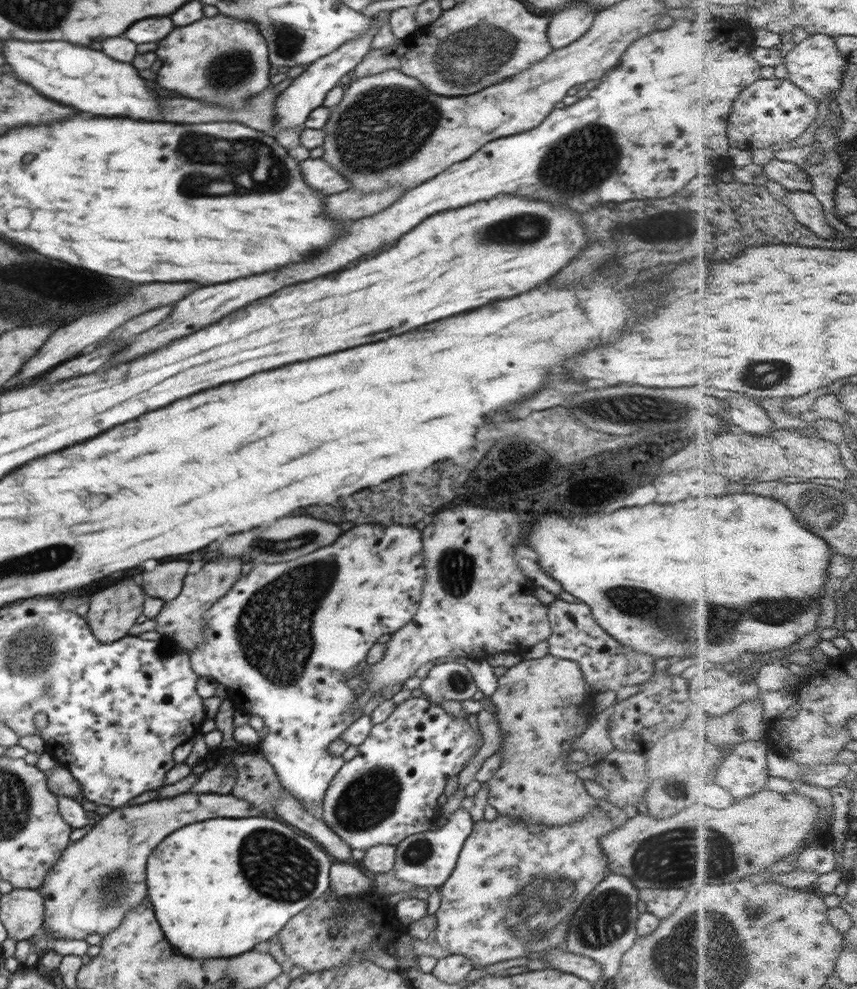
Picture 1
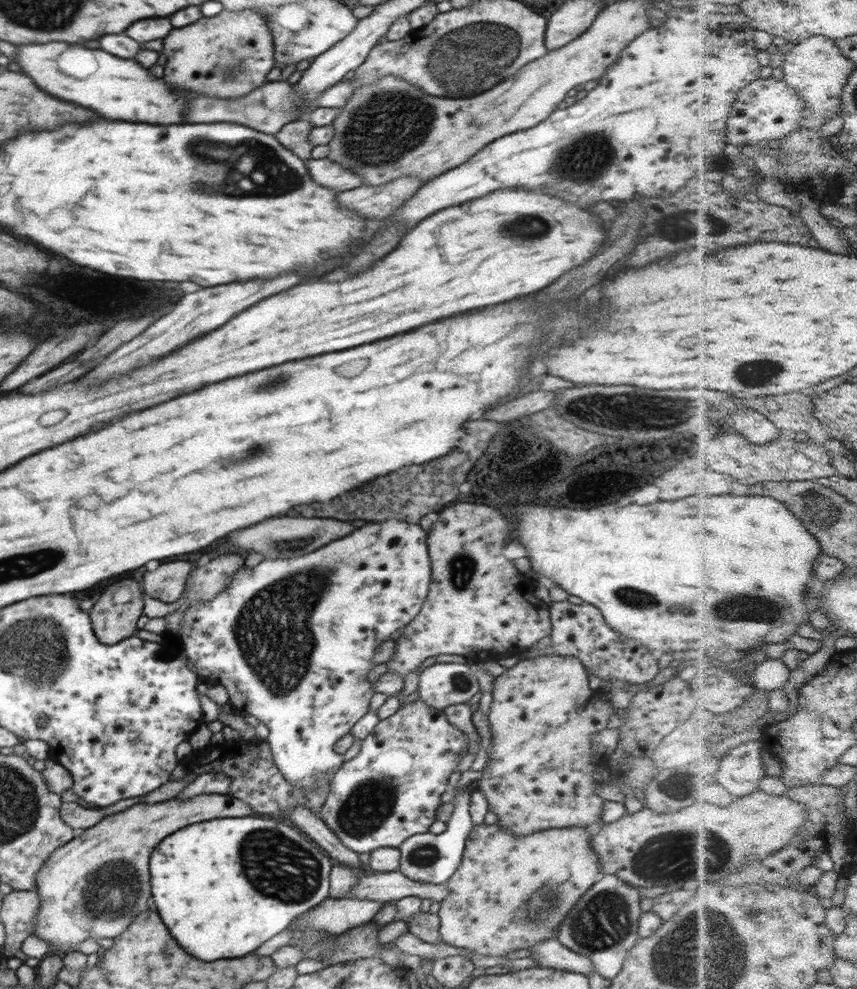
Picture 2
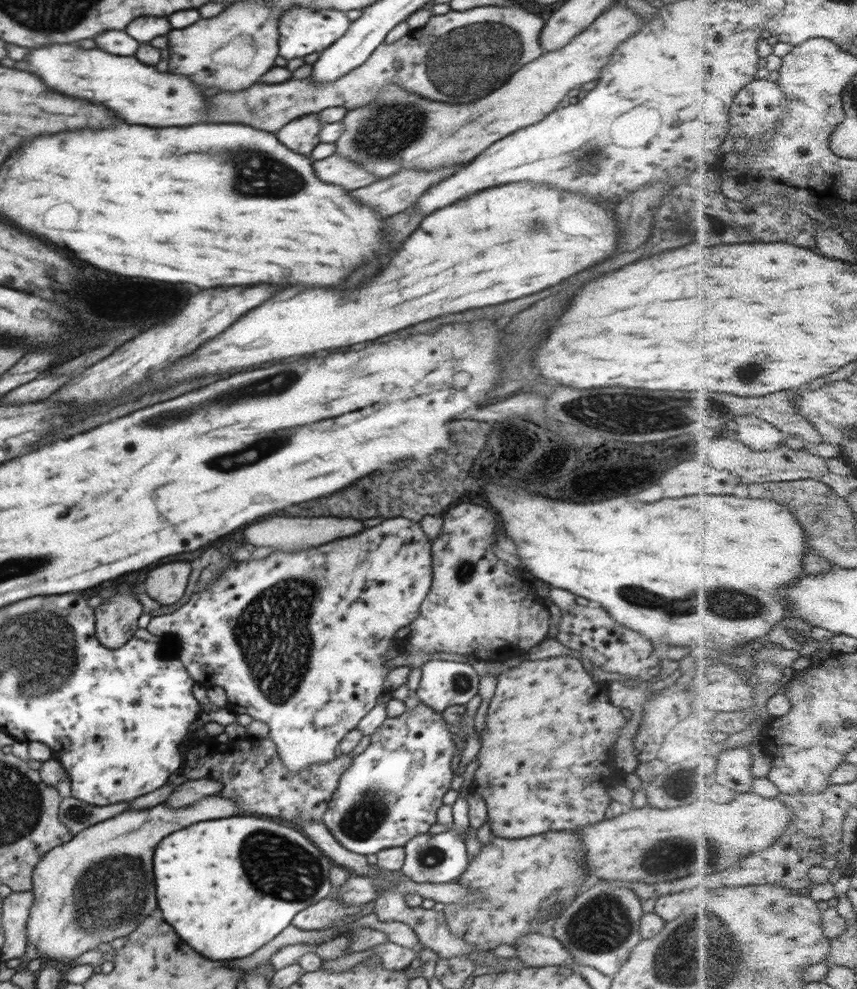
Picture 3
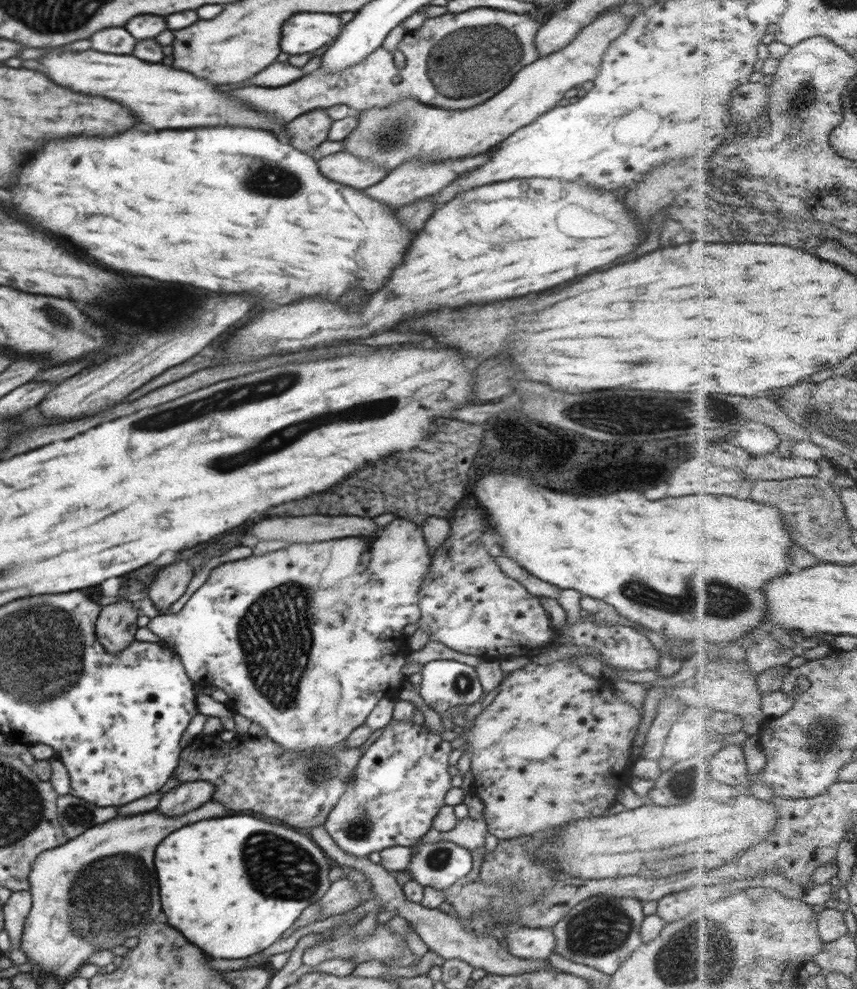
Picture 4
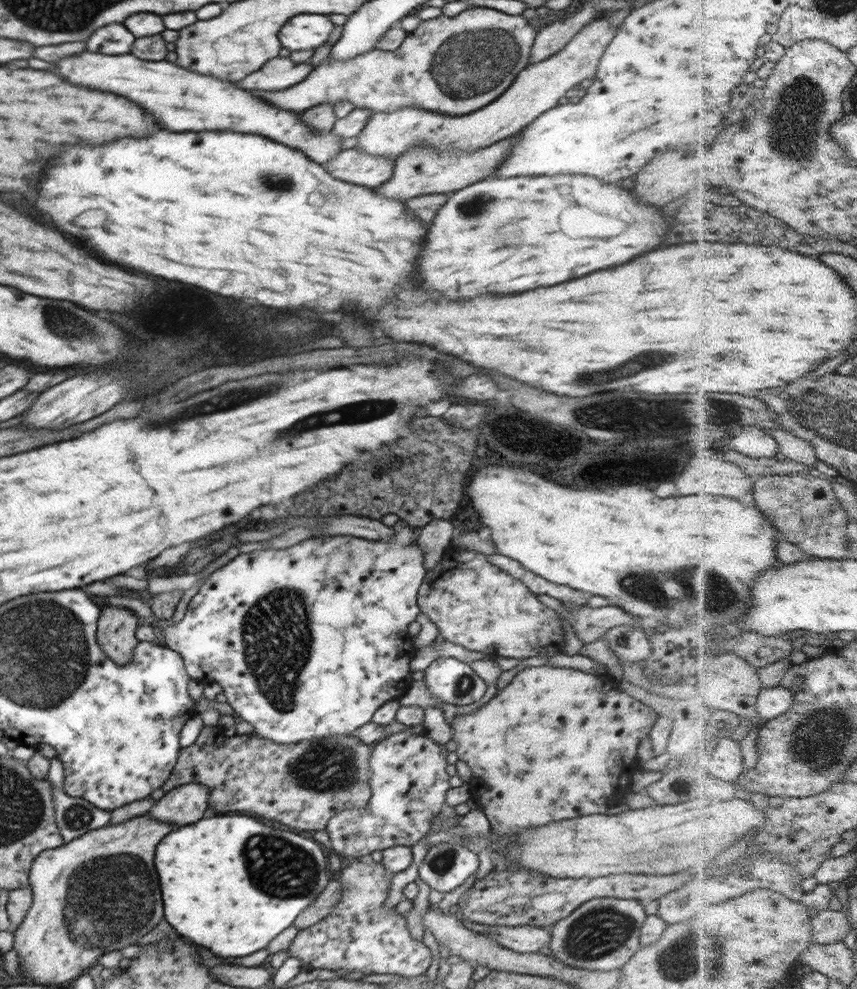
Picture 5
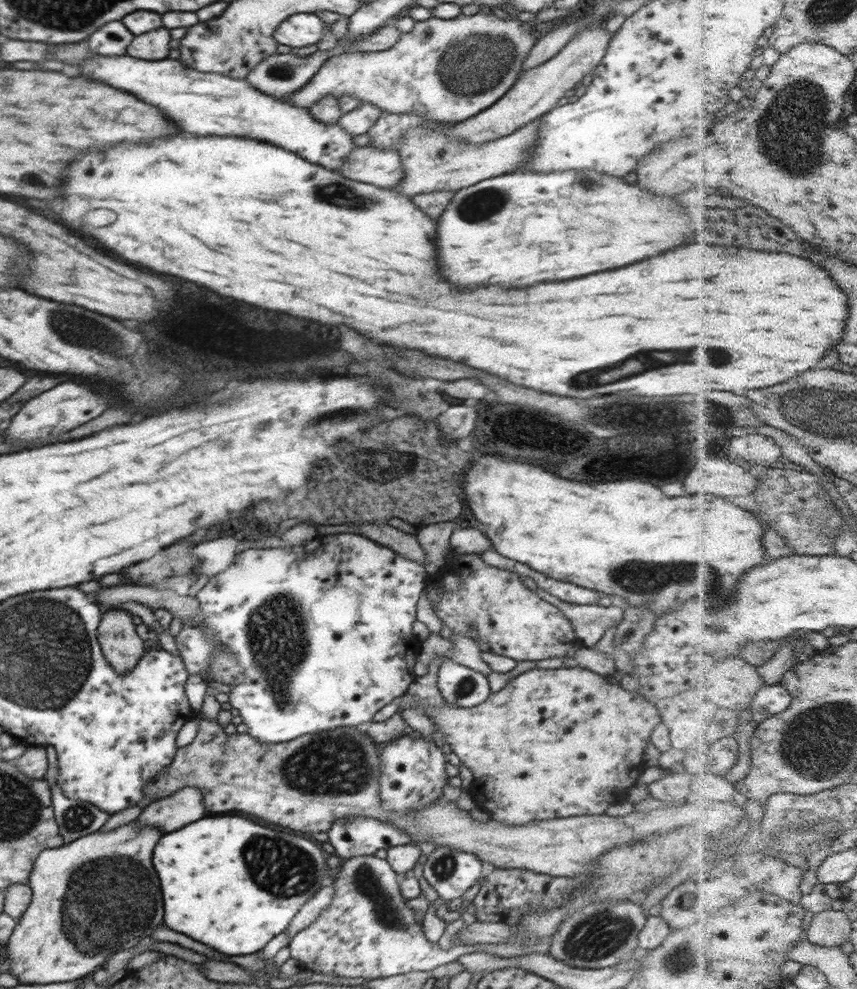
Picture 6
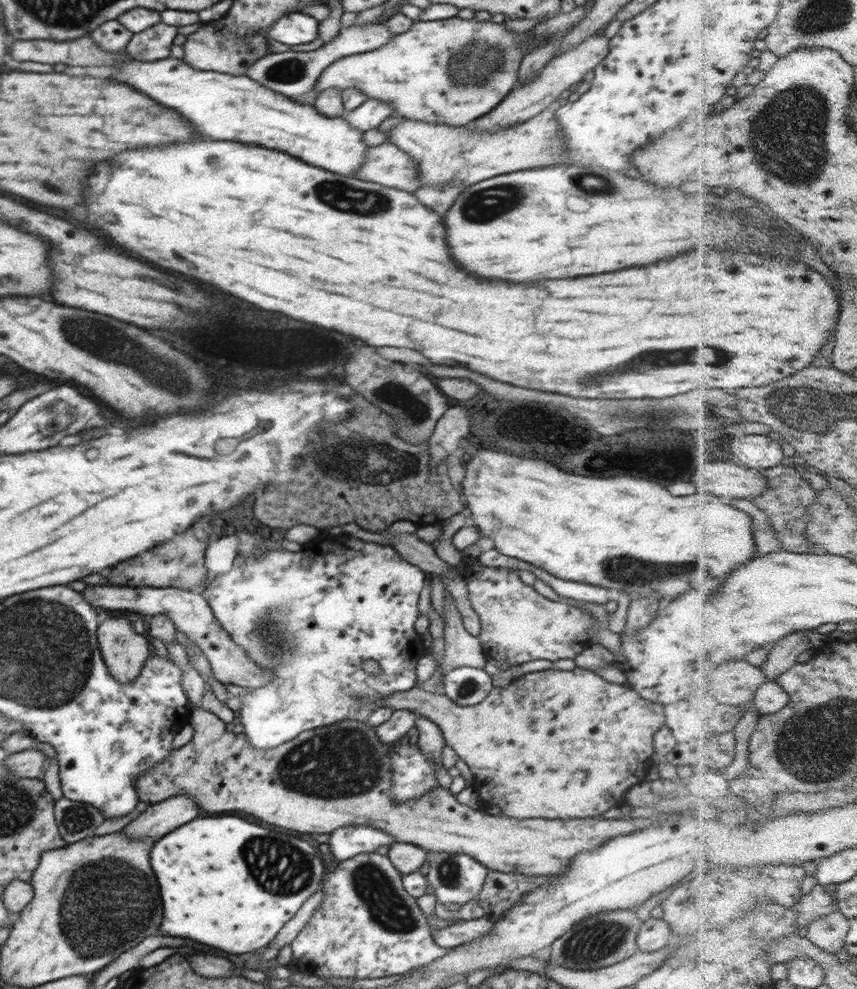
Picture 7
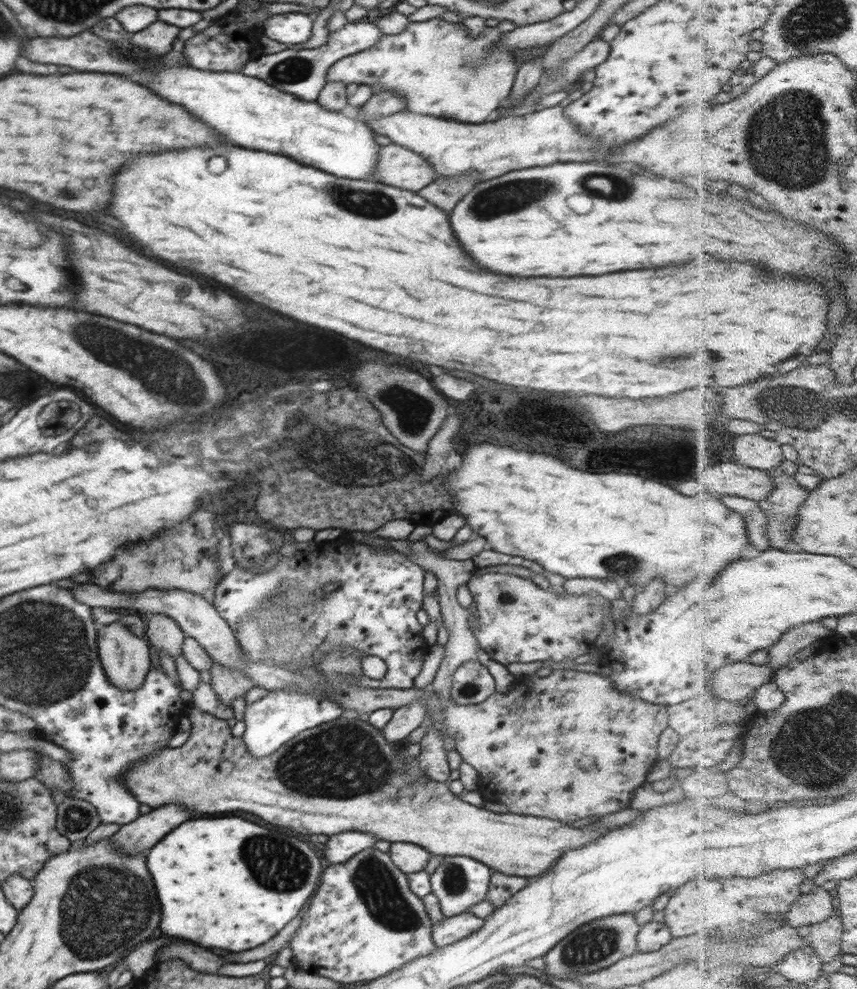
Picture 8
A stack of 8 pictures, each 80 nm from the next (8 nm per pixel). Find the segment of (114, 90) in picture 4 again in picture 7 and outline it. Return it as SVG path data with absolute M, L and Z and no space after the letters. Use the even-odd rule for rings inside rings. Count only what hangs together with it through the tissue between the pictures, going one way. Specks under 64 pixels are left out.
M174 58L156 62L128 60L112 68L112 78L126 82L166 108L174 108L192 122L198 132L230 132L230 140L285 152L304 163L342 176L352 177L366 160L368 146L362 141L364 132L354 128L348 120L324 116L309 103L292 102L256 84L248 74L228 76L220 72L200 72Z

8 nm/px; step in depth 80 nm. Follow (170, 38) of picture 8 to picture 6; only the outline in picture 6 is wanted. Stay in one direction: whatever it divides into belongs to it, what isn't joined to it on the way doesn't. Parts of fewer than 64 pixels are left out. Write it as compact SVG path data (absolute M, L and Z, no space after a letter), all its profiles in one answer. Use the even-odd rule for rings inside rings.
M166 28L152 30L144 36L136 36L128 46L128 56L142 60L164 60L170 52L170 32Z

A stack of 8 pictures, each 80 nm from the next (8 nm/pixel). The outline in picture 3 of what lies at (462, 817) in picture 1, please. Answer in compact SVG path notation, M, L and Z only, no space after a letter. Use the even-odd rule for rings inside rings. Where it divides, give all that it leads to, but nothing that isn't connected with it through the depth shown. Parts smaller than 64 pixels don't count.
M461 788L457 800L453 804L453 825L451 829L431 835L429 832L411 838L403 847L406 853L404 866L400 870L408 875L414 882L419 883L454 883L459 876L468 868L468 856L466 845L461 837L463 828L469 826L469 804L466 797L471 788Z

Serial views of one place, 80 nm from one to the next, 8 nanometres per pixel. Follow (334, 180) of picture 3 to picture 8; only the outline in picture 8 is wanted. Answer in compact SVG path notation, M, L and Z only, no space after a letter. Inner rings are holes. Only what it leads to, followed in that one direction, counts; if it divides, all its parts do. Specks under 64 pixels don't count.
M394 143L380 147L375 166L376 182L408 191L417 192L438 178L424 156Z

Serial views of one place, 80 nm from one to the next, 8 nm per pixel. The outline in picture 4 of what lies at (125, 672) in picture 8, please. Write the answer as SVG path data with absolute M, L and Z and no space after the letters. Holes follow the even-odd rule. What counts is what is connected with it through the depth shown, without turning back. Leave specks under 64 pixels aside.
M121 597L118 602L102 607L95 624L97 642L102 644L108 654L114 654L114 656L118 657L135 642L135 634L139 628L136 622L140 615L141 611L137 603L129 602Z

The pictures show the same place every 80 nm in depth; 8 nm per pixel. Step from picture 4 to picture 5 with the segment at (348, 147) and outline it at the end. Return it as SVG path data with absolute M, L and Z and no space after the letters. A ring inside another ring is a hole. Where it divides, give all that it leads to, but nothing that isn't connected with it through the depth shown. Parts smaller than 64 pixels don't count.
M594 19L581 28L556 54L540 62L529 63L516 75L501 96L480 110L456 116L430 112L414 106L389 113L373 112L364 129L357 134L358 143L355 148L366 154L386 156L386 159L395 162L398 156L415 146L433 146L440 151L470 152L515 136L543 112L559 106L560 98L564 98L570 88L574 88L586 78L594 78L600 59L616 36L617 29L608 19Z

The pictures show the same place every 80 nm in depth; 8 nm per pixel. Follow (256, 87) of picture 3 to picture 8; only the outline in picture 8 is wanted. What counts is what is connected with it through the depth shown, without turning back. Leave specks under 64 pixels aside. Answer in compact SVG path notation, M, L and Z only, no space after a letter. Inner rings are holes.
M442 18L426 22L410 22L400 34L382 35L381 39L368 50L345 56L335 62L326 75L327 82L344 84L367 84L376 95L383 89L400 94L406 100L405 111L438 116L460 123L480 124L488 120L508 99L515 83L517 70L514 53L495 44L503 33L494 27L486 27L477 37L473 37L464 23L448 22Z

